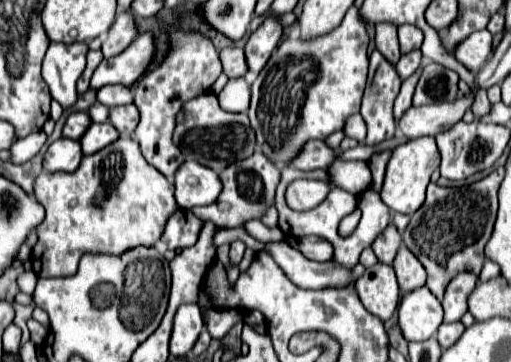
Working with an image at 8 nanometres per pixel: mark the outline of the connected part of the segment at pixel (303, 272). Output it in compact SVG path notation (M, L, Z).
M286 241L268 243L266 251L282 267L288 279L302 289L330 289L330 287L344 289L354 285L358 277L362 277L362 271L366 271L361 263L348 269L334 261L328 261L328 263L310 261Z

